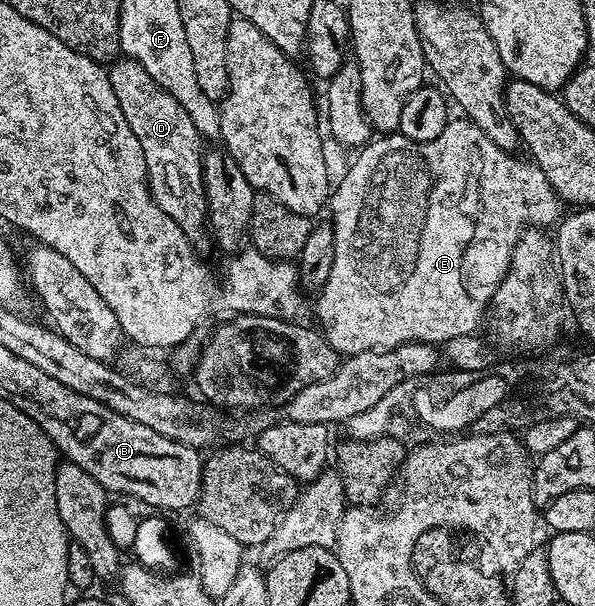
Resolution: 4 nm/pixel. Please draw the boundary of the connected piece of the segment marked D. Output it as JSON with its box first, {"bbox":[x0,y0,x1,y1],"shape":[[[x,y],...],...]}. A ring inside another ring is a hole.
{"bbox":[107,58,208,241],"shape":[[[120,58],[107,69],[118,106],[134,130],[134,138],[142,145],[148,171],[148,192],[152,201],[182,230],[189,240],[199,241],[208,224],[207,196],[204,189],[204,156],[200,152],[202,137],[190,115],[170,94],[160,88],[137,61]]]}

